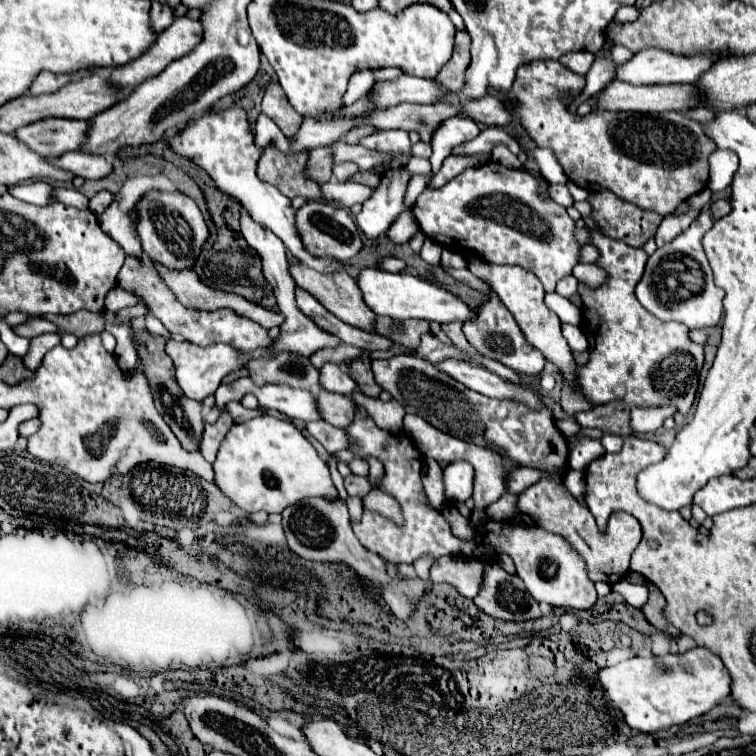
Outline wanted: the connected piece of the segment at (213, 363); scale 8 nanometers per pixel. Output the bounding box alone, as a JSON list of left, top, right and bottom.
[165,340,251,401]

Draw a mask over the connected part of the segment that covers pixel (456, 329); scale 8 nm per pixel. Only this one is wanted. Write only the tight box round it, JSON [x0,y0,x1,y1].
[441,322,479,356]

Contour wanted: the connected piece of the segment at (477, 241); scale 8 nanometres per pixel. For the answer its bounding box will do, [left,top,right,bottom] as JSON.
[413,162,581,292]

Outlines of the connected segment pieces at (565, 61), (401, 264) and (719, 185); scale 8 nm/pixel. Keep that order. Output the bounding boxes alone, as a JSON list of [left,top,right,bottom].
[[559,52,593,76],[379,258,406,272],[707,150,739,192]]

